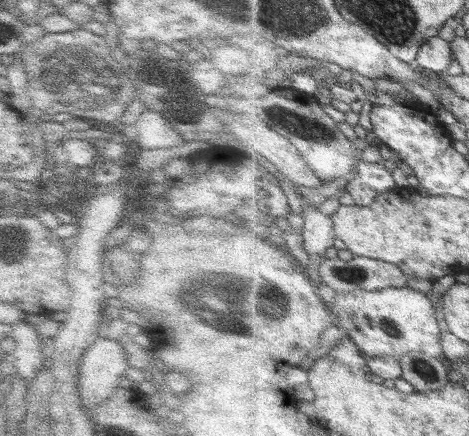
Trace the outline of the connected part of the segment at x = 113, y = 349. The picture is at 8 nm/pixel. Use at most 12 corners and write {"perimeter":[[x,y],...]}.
{"perimeter":[[97,338],[79,368],[89,411],[119,387],[129,366],[121,341]]}

